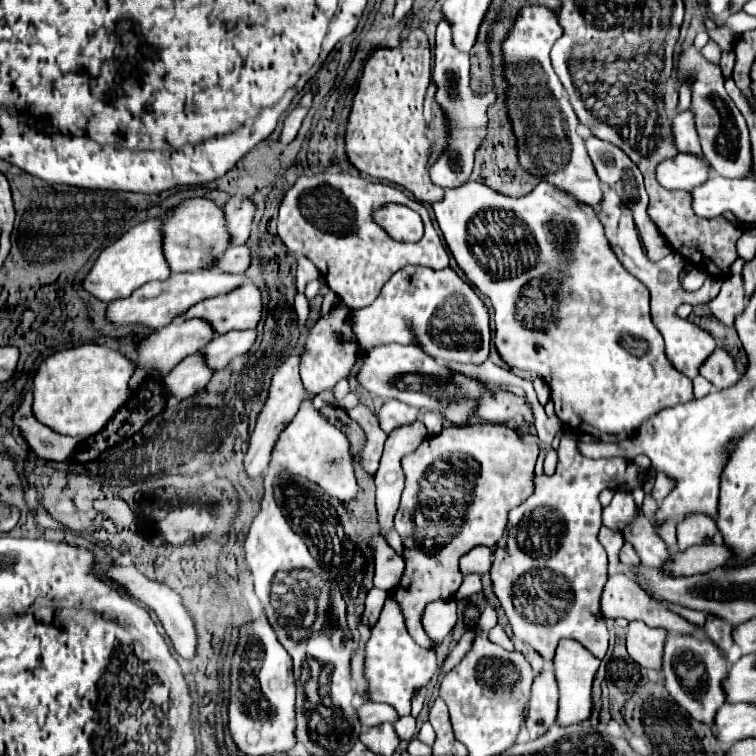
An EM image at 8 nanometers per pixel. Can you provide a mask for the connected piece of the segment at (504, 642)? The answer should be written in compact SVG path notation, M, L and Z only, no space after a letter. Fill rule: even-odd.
M496 625L494 629L490 629L488 639L490 639L492 643L496 643L496 645L500 645L500 647L508 649L508 651L512 651L512 641L510 641L510 637L504 633L504 629L502 629L500 625Z

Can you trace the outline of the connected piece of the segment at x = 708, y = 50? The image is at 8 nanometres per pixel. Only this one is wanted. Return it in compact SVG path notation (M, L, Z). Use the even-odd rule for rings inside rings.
M708 41L708 43L706 43L706 47L702 49L702 55L704 55L704 59L706 59L706 61L710 61L710 63L718 65L718 63L720 63L722 49L720 49L720 45L718 45L716 41Z

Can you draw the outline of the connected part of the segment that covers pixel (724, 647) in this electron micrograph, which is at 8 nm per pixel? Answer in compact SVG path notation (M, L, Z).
M708 615L708 621L706 621L706 635L714 641L714 645L724 653L728 655L730 647L734 645L734 639L732 639L732 631L734 627L722 619L716 619L712 615Z

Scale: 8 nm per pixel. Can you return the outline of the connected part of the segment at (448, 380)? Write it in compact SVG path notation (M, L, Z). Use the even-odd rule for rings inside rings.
M390 343L368 351L358 373L360 385L384 399L398 399L406 405L418 407L420 411L438 411L450 423L464 425L476 415L478 403L484 395L496 395L498 391L514 393L512 385L494 385L474 377L454 373L448 365L442 365L434 357L426 355L420 347L406 347L400 343Z

